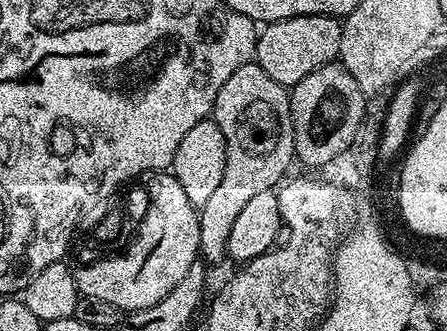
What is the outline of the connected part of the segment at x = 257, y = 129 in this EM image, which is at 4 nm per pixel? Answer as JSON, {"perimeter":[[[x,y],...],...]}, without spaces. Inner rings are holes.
{"perimeter":[[[248,63],[237,67],[221,83],[213,120],[221,127],[221,135],[225,135],[225,175],[221,175],[220,185],[198,210],[199,257],[208,266],[228,260],[229,234],[238,213],[261,191],[274,190],[288,176],[291,161],[296,160],[288,86],[269,79],[259,65]]]}

